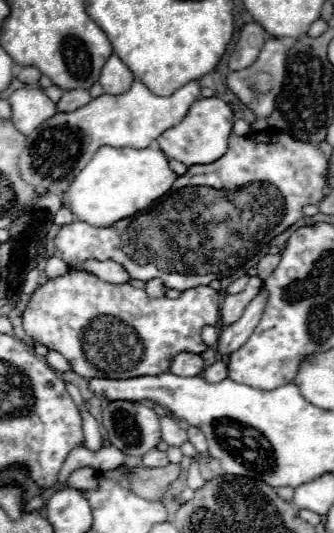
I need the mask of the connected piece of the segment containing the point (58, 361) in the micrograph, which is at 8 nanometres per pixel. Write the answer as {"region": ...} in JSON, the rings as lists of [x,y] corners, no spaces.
{"region":[[[49,351],[45,359],[47,359],[49,367],[51,367],[51,369],[55,369],[55,371],[59,371],[59,373],[65,373],[65,371],[69,371],[69,369],[71,369],[71,367],[69,367],[69,363],[67,363],[67,359],[65,359],[61,353],[57,353],[57,351]]]}

